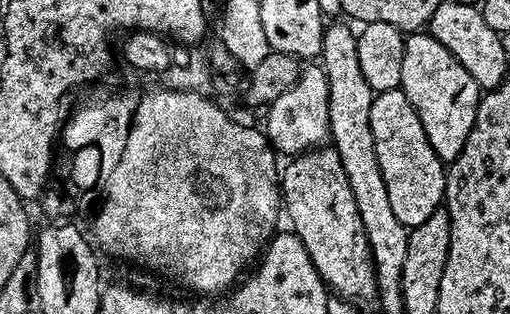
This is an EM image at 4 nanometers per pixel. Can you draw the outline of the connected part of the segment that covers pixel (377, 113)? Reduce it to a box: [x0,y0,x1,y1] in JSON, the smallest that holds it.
[371,89,446,228]

